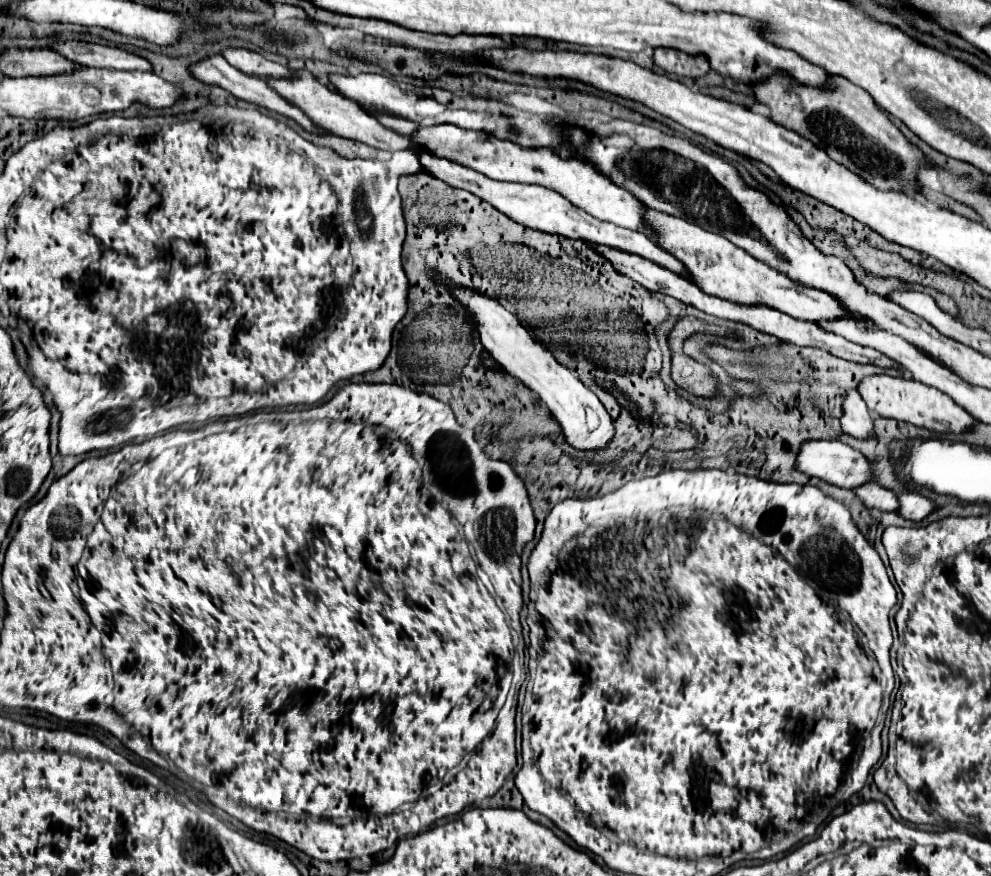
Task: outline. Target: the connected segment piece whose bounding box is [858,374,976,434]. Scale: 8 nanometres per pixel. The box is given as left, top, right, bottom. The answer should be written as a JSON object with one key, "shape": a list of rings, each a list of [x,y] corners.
{"shape":[[[872,374],[860,380],[858,392],[866,402],[868,410],[882,416],[882,418],[896,418],[904,422],[912,422],[916,426],[924,426],[932,432],[964,432],[974,426],[974,418],[964,412],[956,402],[952,402],[944,392],[924,386],[918,380],[904,378],[904,376],[890,376],[890,374]]]}

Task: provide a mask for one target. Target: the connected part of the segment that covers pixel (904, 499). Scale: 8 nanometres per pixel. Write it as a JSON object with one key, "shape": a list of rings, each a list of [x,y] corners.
{"shape":[[[902,492],[902,494],[896,494],[896,498],[898,498],[896,514],[906,520],[918,522],[936,508],[936,504],[932,504],[928,498],[920,496],[916,492]]]}

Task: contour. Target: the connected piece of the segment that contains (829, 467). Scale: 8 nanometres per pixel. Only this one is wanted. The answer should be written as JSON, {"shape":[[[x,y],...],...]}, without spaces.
{"shape":[[[804,440],[800,444],[798,454],[796,454],[794,468],[798,472],[820,478],[820,480],[824,480],[828,484],[834,484],[834,486],[840,486],[840,488],[860,486],[860,484],[868,482],[870,474],[872,474],[870,462],[858,450],[842,444],[840,440]]]}

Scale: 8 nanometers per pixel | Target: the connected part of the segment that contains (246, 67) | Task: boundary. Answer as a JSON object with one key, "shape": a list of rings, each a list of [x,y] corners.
{"shape":[[[228,46],[222,50],[222,56],[238,70],[242,70],[244,74],[254,74],[260,78],[268,78],[268,76],[290,76],[290,72],[286,70],[286,66],[276,64],[266,60],[260,52],[250,50],[250,48],[236,48],[236,46]]]}

